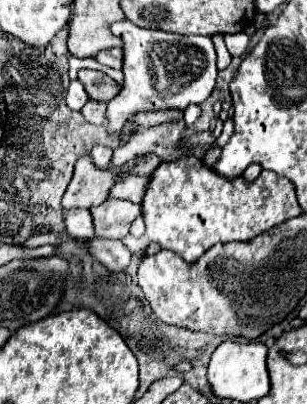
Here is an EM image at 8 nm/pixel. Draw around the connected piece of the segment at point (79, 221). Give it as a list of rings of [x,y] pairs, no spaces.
[[[72,208],[66,212],[66,232],[72,238],[94,238],[94,226],[90,210],[86,208]]]

